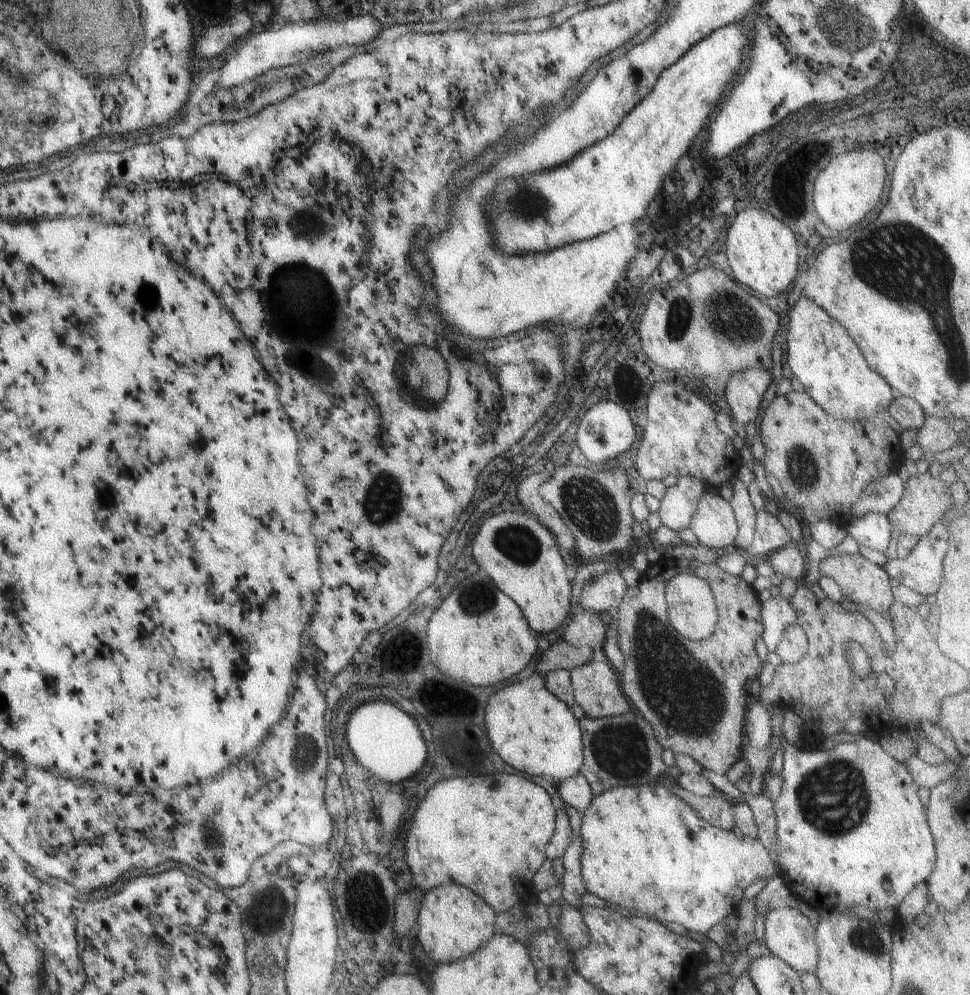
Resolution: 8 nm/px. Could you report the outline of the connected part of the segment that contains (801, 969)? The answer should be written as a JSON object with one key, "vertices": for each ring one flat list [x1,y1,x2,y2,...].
{"vertices":[[777,907,764,916,763,922,762,950,776,956,800,975,813,973,817,964,817,949,813,938,814,925,808,918,795,907]]}

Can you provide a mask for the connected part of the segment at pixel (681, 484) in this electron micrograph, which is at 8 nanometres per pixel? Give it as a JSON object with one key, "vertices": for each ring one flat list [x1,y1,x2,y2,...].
{"vertices":[[689,475,677,477,676,484,660,498,656,513,661,524,674,531,688,528,702,492,700,480]]}

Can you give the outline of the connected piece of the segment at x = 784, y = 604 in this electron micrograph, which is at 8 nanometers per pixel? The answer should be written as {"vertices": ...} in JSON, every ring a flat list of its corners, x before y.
{"vertices":[[776,595,761,603,759,616,762,626,761,638,767,650,773,651,783,634,783,629,788,624,795,623,795,611,787,599]]}

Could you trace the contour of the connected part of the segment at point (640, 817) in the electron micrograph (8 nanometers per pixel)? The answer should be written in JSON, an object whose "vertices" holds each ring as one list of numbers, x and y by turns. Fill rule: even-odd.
{"vertices":[[659,781,651,785,610,787,592,797,581,814,578,835,583,886,587,892,626,913,651,916,655,920,679,924,685,930,704,934,718,922,730,918,751,883,758,880,766,882,779,873,778,866,757,837,752,839,743,835,737,838,733,831,709,824]]}

